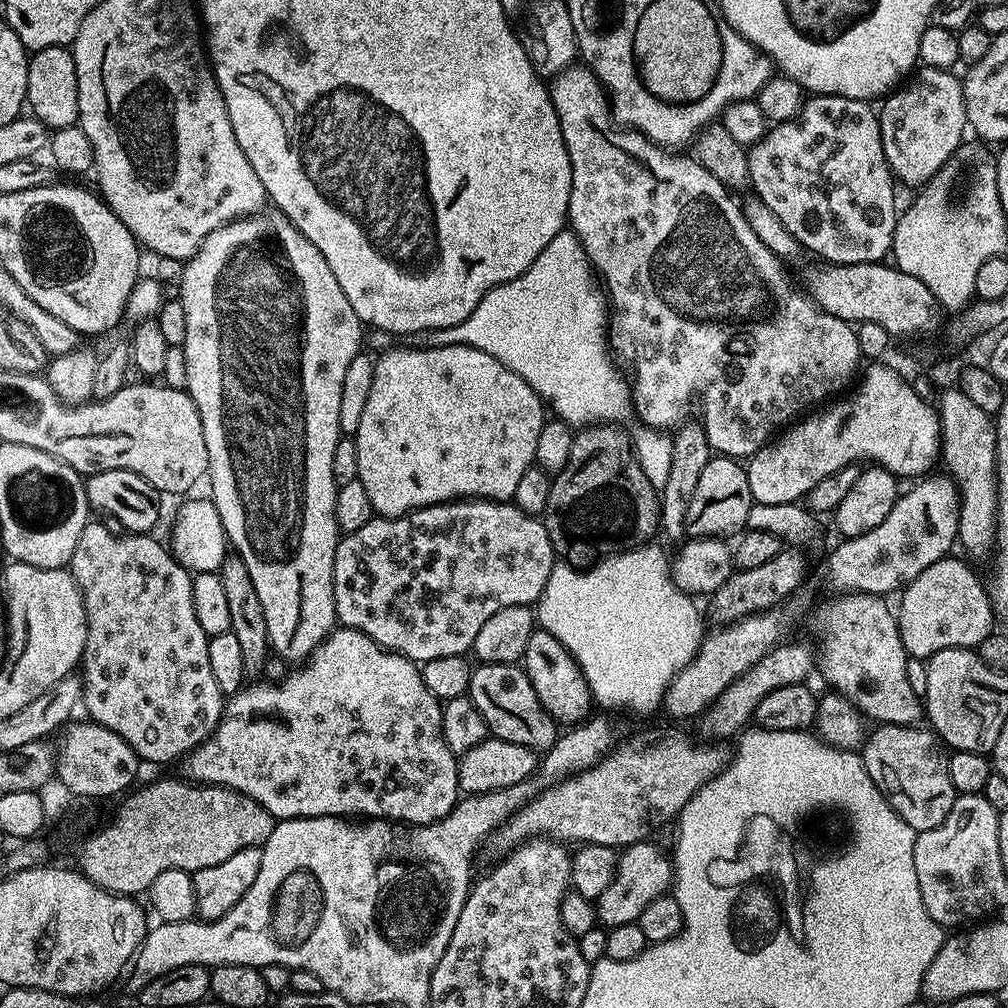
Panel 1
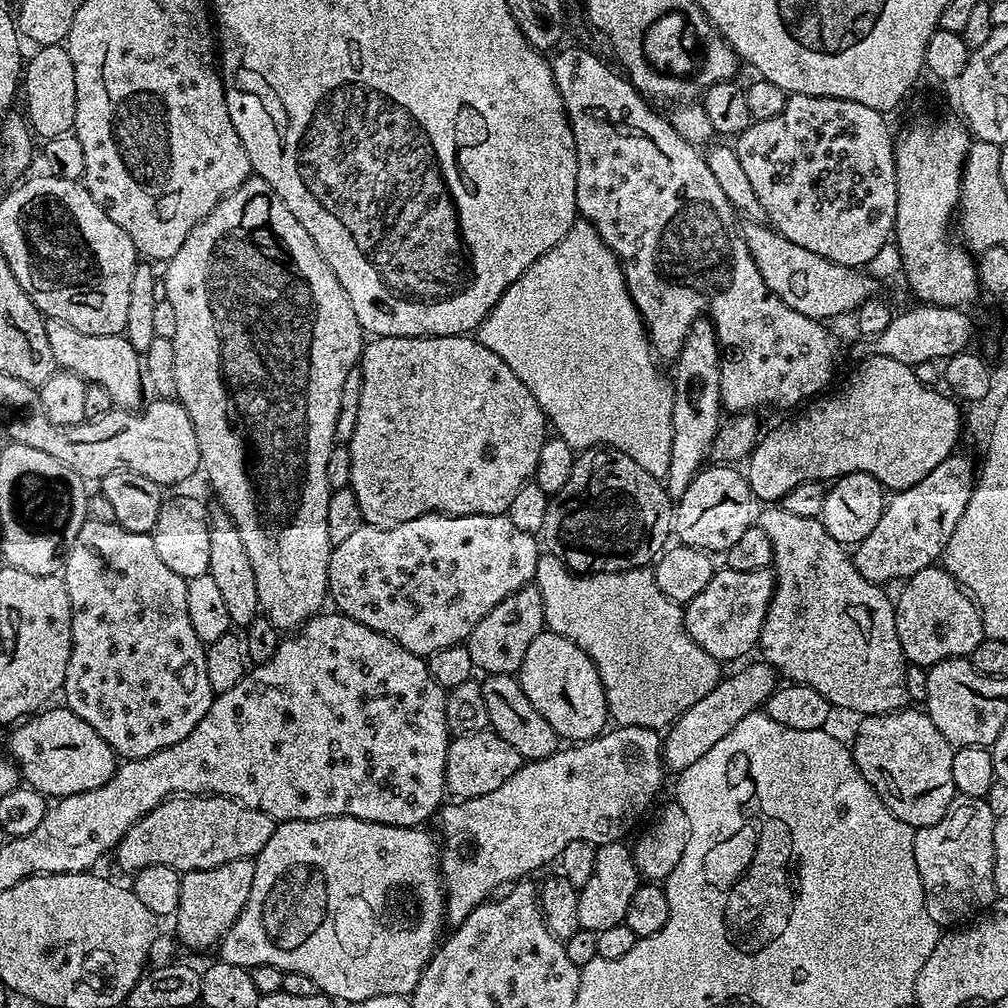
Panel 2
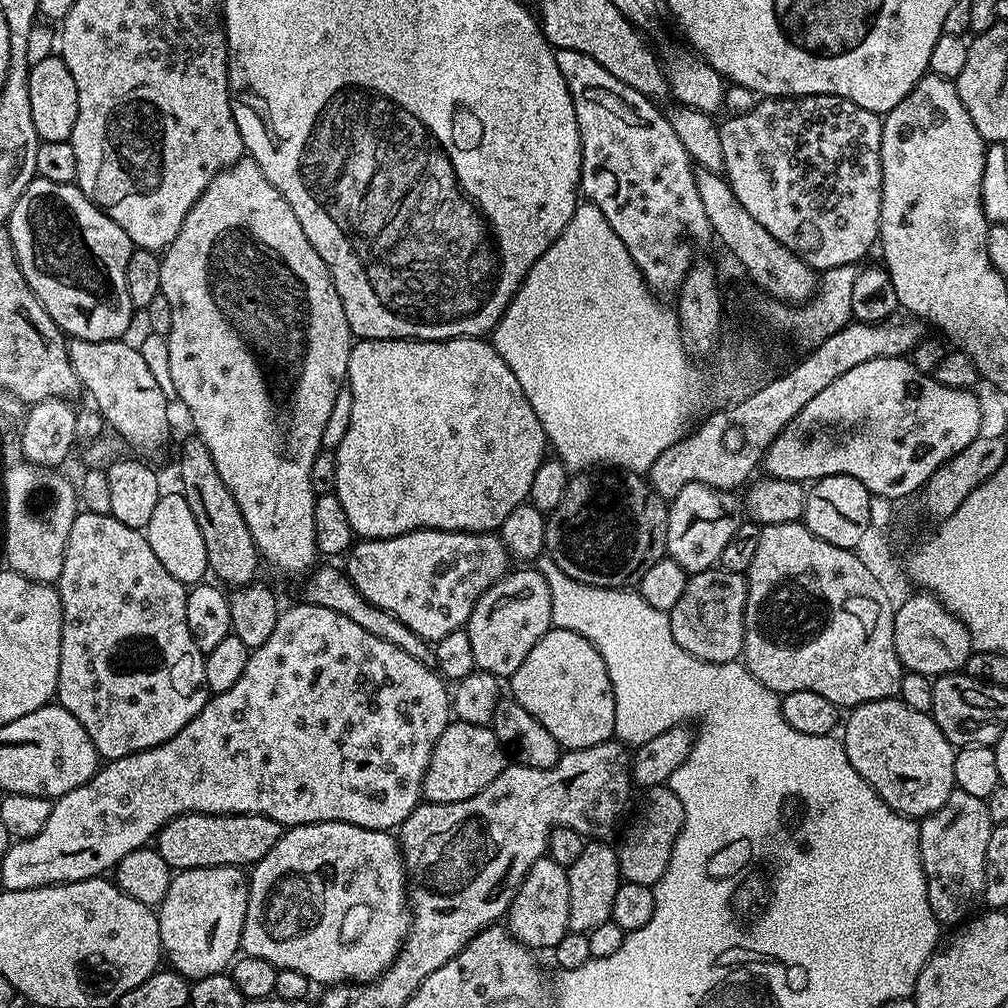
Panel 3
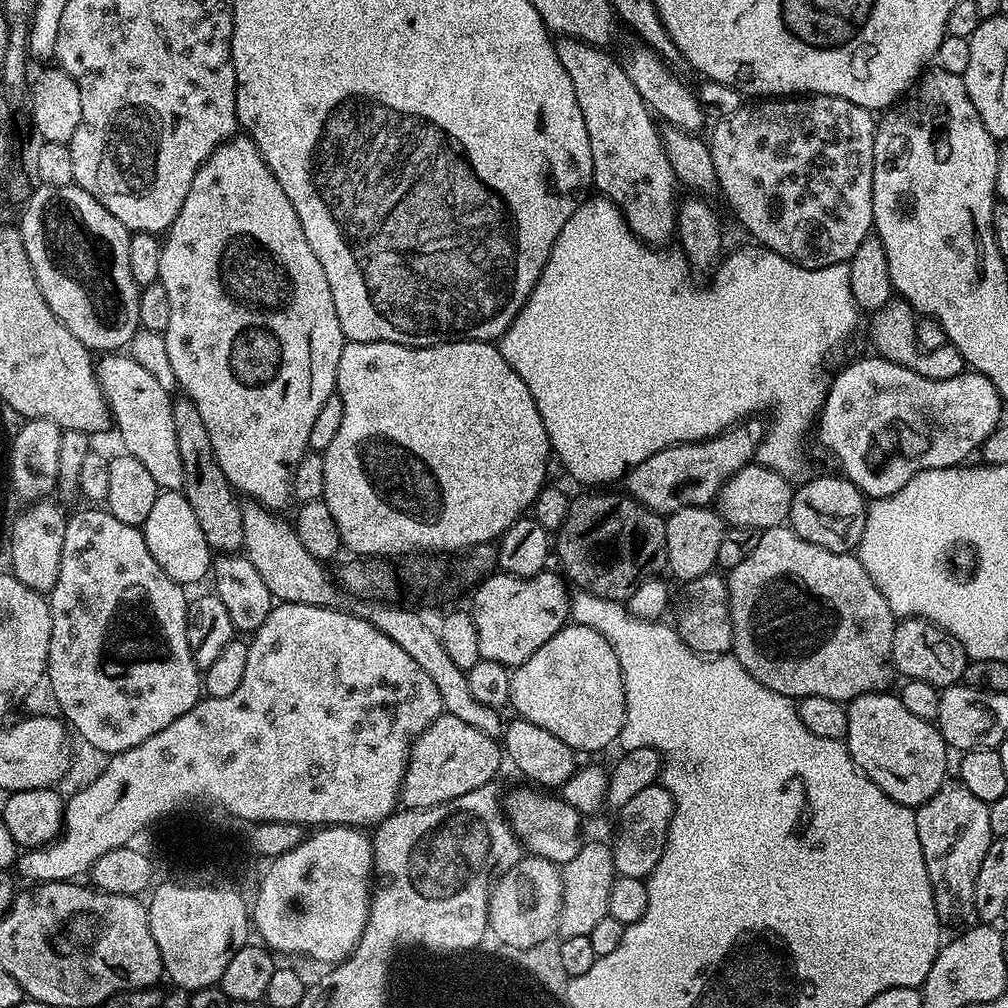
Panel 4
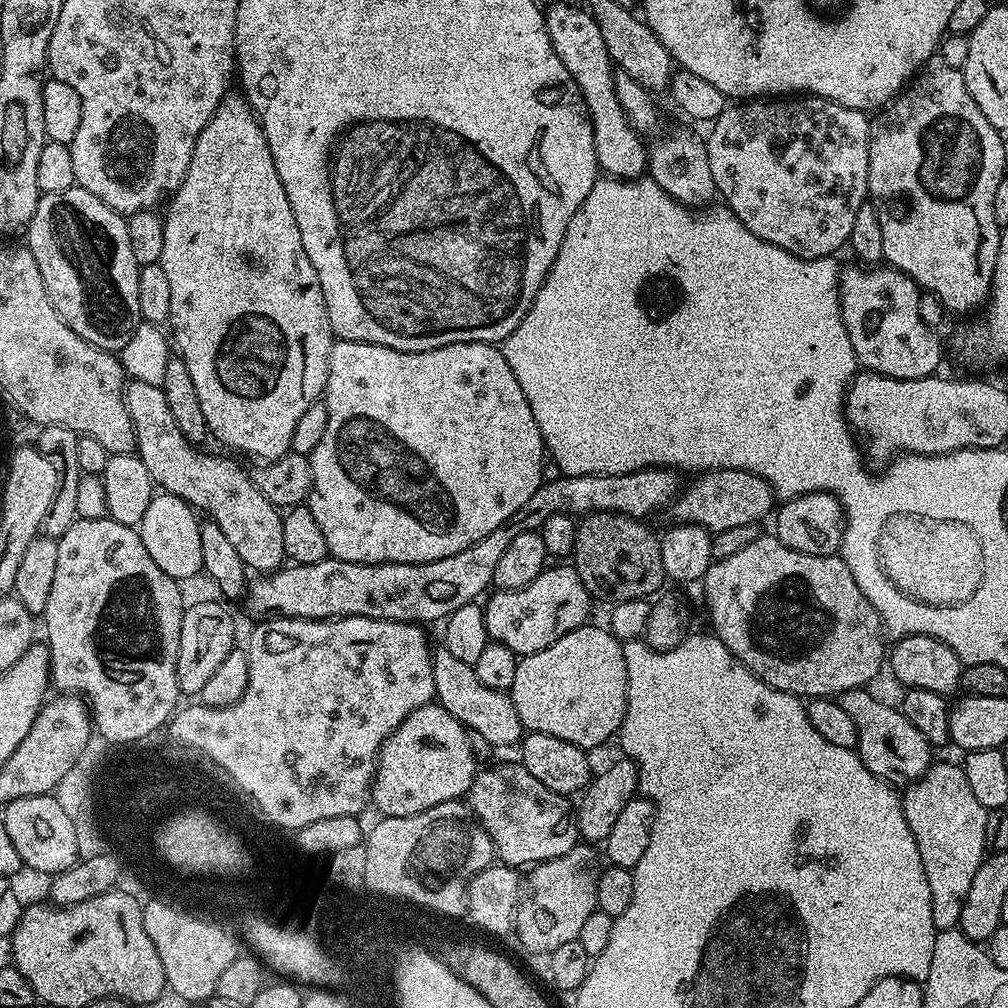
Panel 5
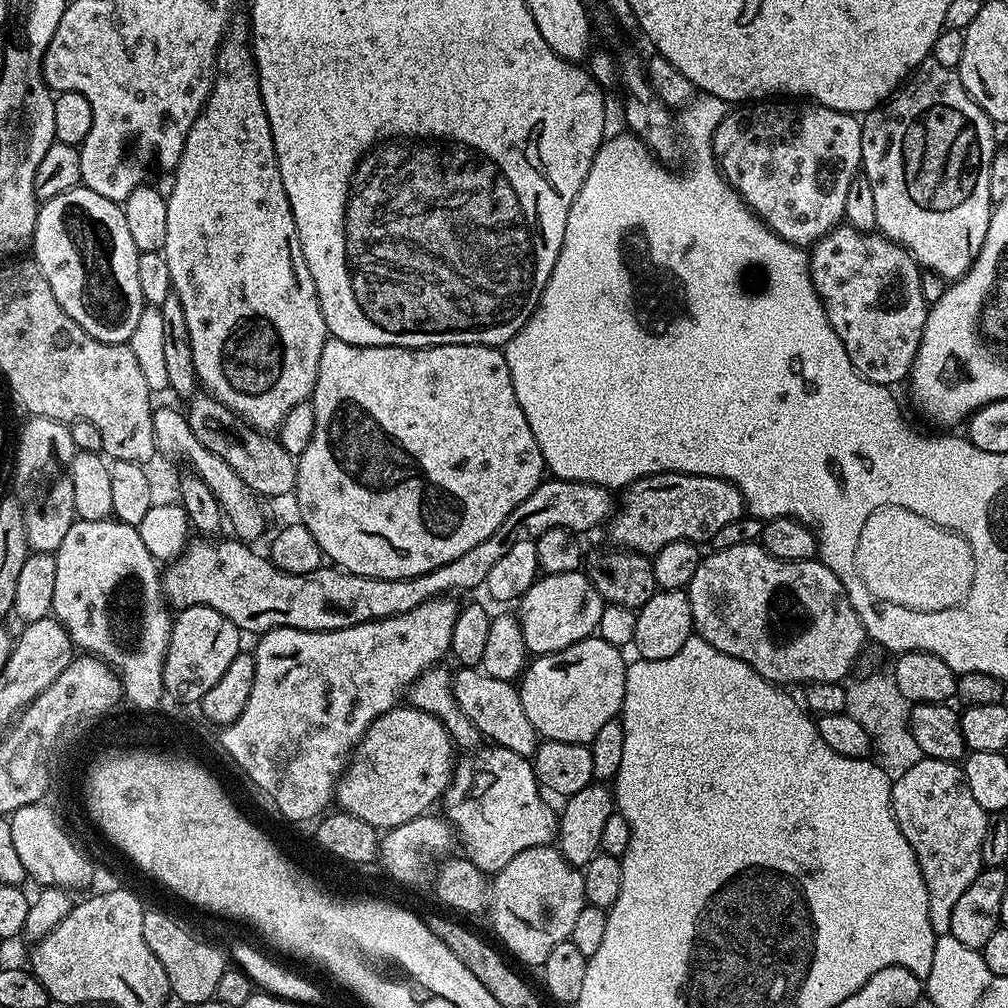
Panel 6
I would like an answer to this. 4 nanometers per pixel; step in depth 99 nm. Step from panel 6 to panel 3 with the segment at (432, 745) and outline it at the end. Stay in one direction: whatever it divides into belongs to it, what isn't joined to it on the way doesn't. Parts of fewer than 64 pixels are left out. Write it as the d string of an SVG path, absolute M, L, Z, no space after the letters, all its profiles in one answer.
M453 719L446 730L442 730L430 754L424 775L423 799L430 804L445 804L474 798L478 790L486 790L486 786L490 786L490 782L494 782L498 774L502 774L506 766L504 756L506 757L505 749L491 727Z

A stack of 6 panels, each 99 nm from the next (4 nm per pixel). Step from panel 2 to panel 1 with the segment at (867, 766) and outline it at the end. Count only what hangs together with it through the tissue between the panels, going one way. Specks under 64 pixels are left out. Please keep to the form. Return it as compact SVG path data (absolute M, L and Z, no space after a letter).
M882 724L873 729L862 745L862 759L870 778L893 810L917 834L934 830L950 814L950 806L958 795L950 782L945 745L935 732L924 726Z

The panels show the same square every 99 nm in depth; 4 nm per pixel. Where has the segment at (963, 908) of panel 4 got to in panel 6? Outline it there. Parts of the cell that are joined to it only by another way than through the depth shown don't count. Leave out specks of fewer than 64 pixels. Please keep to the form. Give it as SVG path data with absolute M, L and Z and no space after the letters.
M923 758L907 770L901 777L892 781L892 813L910 846L916 855L918 866L922 870L922 878L926 882L928 909L930 910L930 926L937 936L950 933L950 918L954 914L954 906L966 886L978 878L982 871L982 838L986 835L989 813L978 806L974 794L970 794L970 786L966 786L964 769L959 763L950 760L929 760Z

